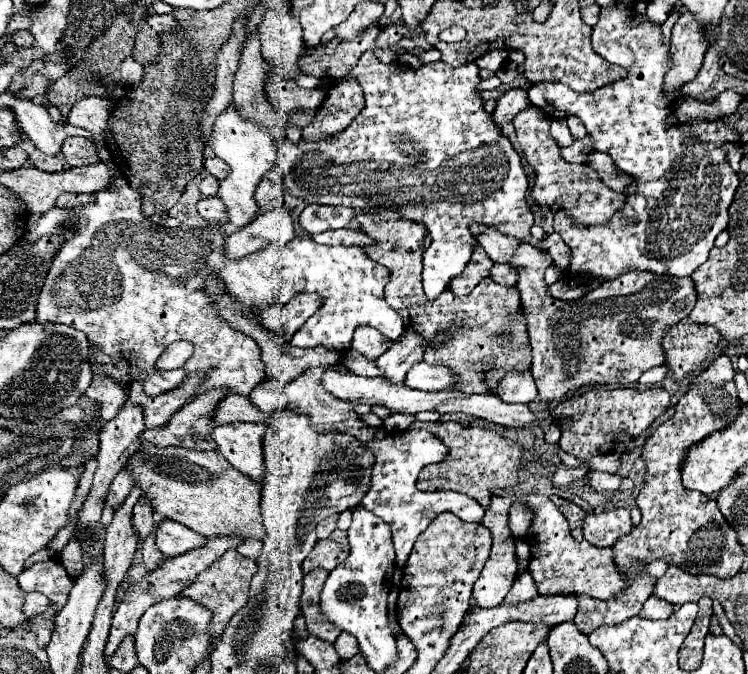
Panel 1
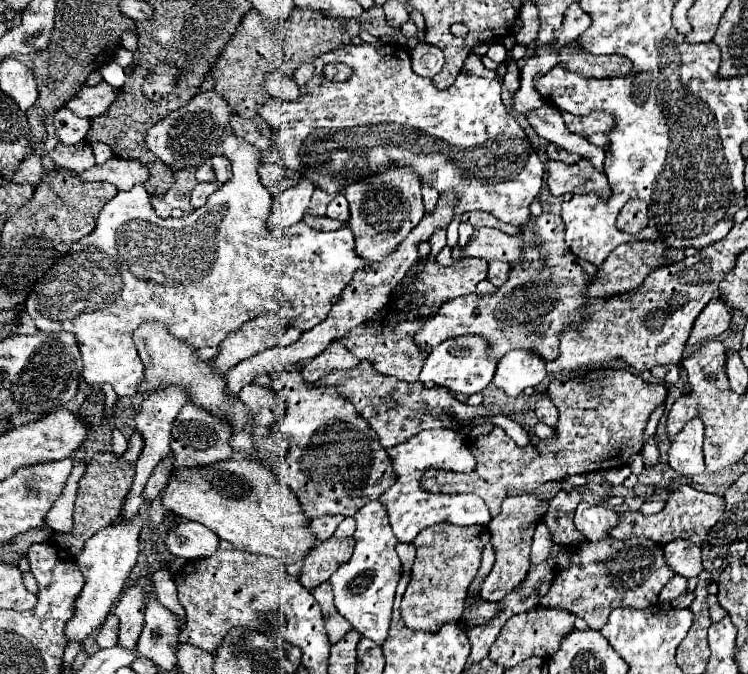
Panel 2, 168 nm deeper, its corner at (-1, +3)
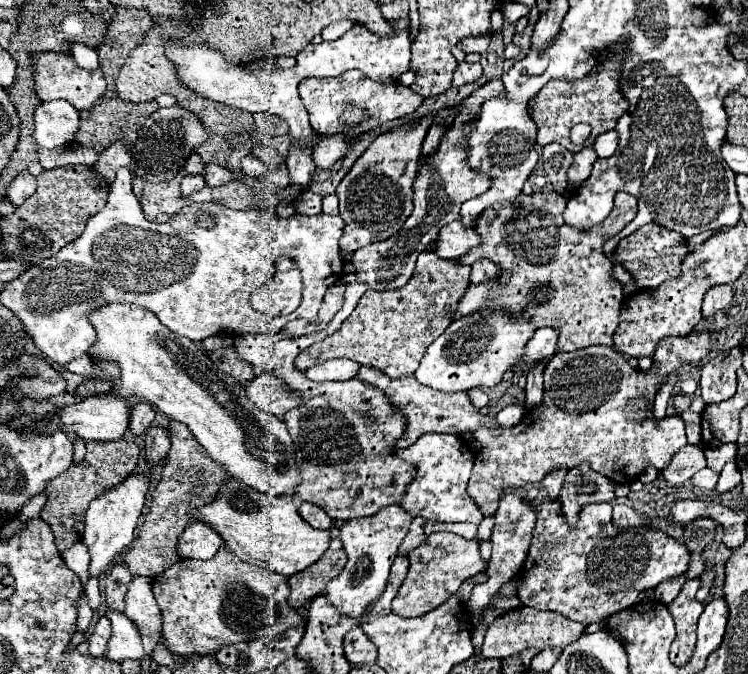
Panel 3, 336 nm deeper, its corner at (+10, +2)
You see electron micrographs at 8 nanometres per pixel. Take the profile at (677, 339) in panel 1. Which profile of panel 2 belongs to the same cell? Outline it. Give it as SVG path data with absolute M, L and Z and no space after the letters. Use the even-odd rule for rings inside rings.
M714 297L698 315L688 345L704 343L710 337L720 337L730 327L730 319L732 319L732 309L728 309L728 305L720 297Z

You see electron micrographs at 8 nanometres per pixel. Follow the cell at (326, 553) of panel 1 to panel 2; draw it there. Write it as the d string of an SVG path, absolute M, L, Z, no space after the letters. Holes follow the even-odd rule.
M332 537L328 541L316 545L316 549L312 549L310 555L304 559L300 583L306 589L312 591L316 585L328 581L330 575L340 565L350 561L352 549L354 549L354 539L352 537L346 537L346 539Z

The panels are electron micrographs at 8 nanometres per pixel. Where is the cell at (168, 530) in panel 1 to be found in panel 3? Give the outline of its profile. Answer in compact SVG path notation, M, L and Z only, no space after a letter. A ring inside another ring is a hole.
M191 522L183 530L183 534L177 540L177 554L181 558L199 558L209 560L215 556L215 552L223 546L221 536L217 532L201 522Z

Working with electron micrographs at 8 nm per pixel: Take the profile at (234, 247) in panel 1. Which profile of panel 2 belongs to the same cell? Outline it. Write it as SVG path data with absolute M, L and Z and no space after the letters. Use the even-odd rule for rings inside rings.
M300 179L294 187L286 189L274 203L272 203L272 213L268 219L270 227L288 227L294 225L302 219L304 211L308 209L310 197L316 189L314 181Z

